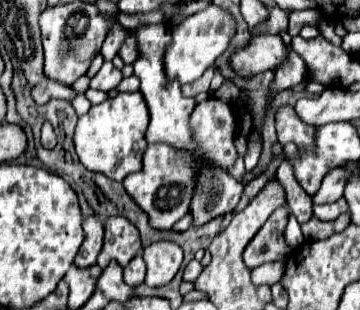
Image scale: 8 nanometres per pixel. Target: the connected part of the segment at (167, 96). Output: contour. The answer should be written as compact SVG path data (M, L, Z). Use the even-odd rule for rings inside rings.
M153 24L153 26L141 26L139 30L135 30L135 36L141 50L141 58L133 64L133 68L135 68L135 76L141 80L141 94L147 106L151 108L151 122L145 132L145 140L149 144L167 144L175 150L191 152L199 160L199 154L195 150L197 144L193 140L193 130L189 126L189 116L195 110L195 98L185 98L181 94L179 84L169 82L165 78L165 70L161 66L161 56L165 52L165 44L169 44L171 30L165 28L163 24Z

